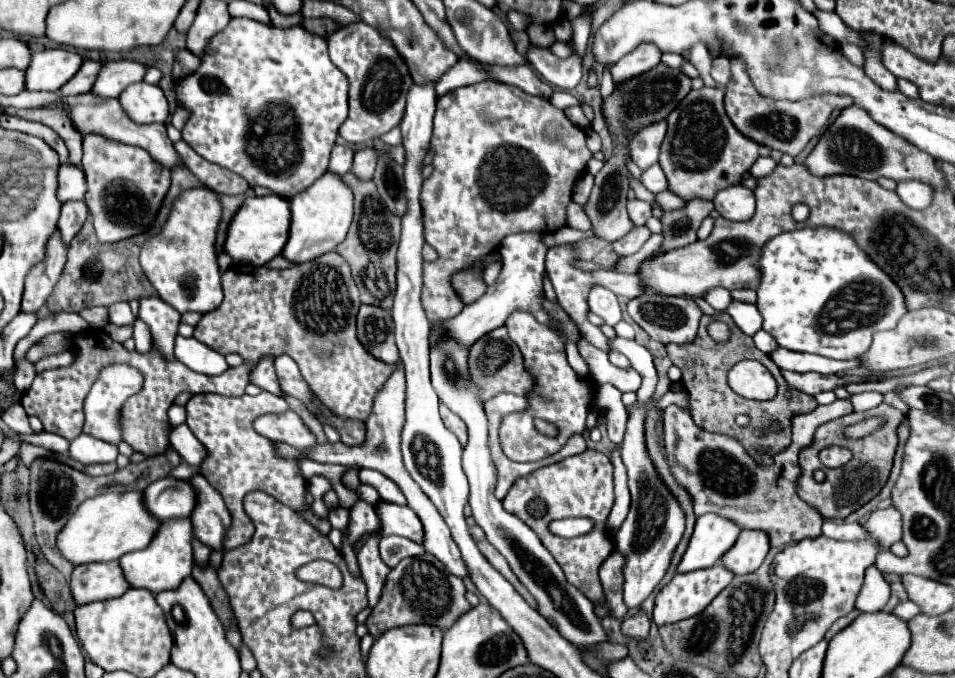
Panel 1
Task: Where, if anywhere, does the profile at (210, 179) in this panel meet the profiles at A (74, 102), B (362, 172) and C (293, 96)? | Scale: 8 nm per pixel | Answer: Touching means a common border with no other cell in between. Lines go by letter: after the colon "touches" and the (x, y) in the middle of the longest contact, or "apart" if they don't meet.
A: touches (179, 154)
B: apart
C: touches (215, 163)

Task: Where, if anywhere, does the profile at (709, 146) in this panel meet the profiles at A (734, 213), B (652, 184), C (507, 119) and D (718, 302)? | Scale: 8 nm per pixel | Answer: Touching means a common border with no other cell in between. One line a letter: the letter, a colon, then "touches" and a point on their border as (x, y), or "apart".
A: touches (724, 188)
B: touches (664, 174)
C: apart
D: apart

